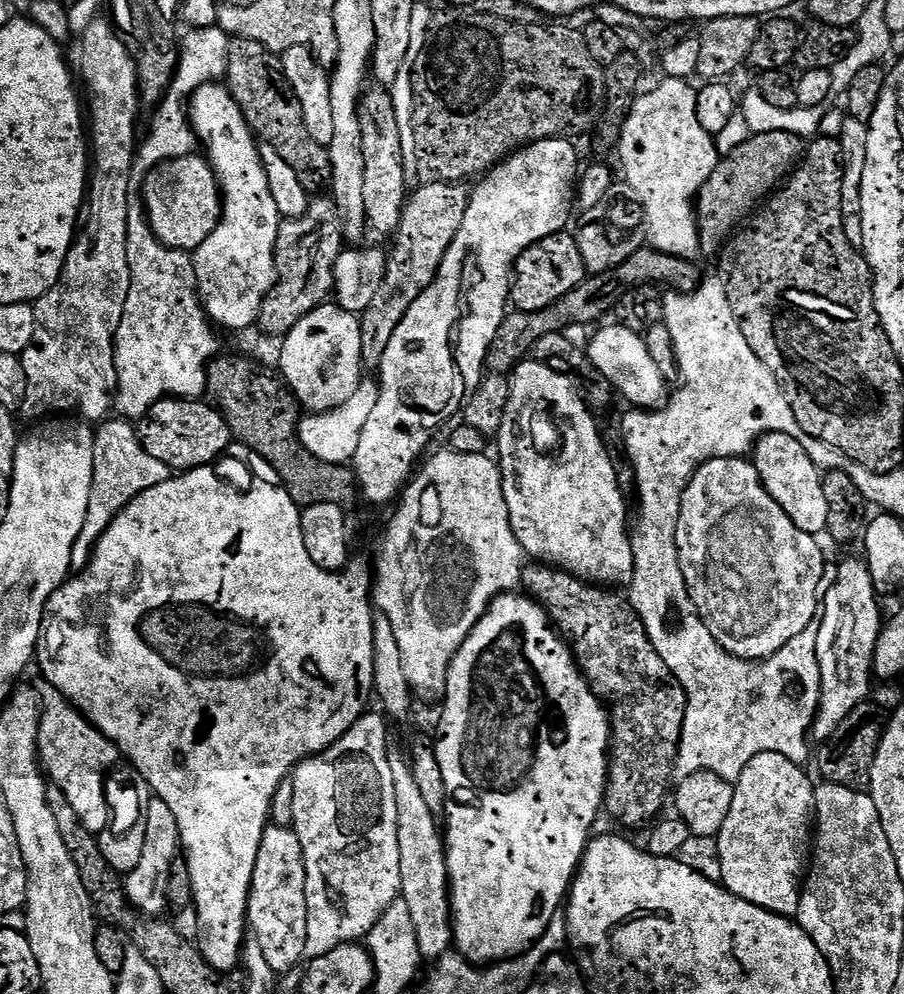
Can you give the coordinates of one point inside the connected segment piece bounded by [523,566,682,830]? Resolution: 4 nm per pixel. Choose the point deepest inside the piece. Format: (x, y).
(611, 648)

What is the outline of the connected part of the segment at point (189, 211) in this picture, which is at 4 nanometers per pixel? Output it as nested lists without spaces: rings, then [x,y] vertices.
[[[194,156],[157,165],[147,174],[142,195],[148,225],[167,248],[195,250],[216,228],[221,197],[211,173]]]

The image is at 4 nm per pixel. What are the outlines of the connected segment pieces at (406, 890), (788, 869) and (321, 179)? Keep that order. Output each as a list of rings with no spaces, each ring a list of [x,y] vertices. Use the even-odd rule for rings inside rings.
[[[398,784],[394,805],[396,805],[396,860],[398,861],[398,888],[402,893],[402,903],[407,908],[409,922],[413,928],[413,934],[417,942],[417,950],[425,961],[439,961],[441,957],[449,951],[453,943],[452,929],[450,921],[450,892],[447,887],[436,877],[436,864],[438,868],[438,852],[436,856],[435,848],[441,847],[442,836],[436,832],[436,824],[432,821],[429,805],[424,800],[416,800],[416,791],[412,792],[414,784]]]
[[[771,750],[750,758],[750,762],[734,781],[732,801],[726,814],[726,820],[722,822],[720,831],[715,837],[717,858],[719,860],[719,883],[738,898],[742,898],[759,908],[764,908],[767,912],[776,912],[779,916],[788,916],[793,911],[798,899],[798,889],[802,884],[802,873],[806,868],[806,849],[810,844],[810,805],[814,800],[814,784],[813,781],[808,781],[808,776],[803,772],[804,770],[801,765],[794,763],[792,760],[787,760],[782,754],[774,754]]]
[[[259,43],[243,54],[233,53],[227,57],[226,87],[234,100],[240,105],[244,119],[253,133],[258,134],[259,139],[272,147],[273,157],[282,157],[282,163],[294,170],[297,180],[309,193],[316,192],[320,187],[327,185],[330,180],[330,156],[321,145],[316,144],[308,137],[307,132],[299,127],[291,128],[284,124],[284,116],[280,112],[272,112],[264,120],[264,104],[276,104],[280,100],[276,84],[272,81],[272,72],[268,69],[268,64],[260,55],[262,48]],[[260,132],[260,134],[258,133]],[[296,144],[296,148],[294,147]]]

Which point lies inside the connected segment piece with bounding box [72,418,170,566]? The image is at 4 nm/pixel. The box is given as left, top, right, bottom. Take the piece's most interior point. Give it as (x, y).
(121, 469)

